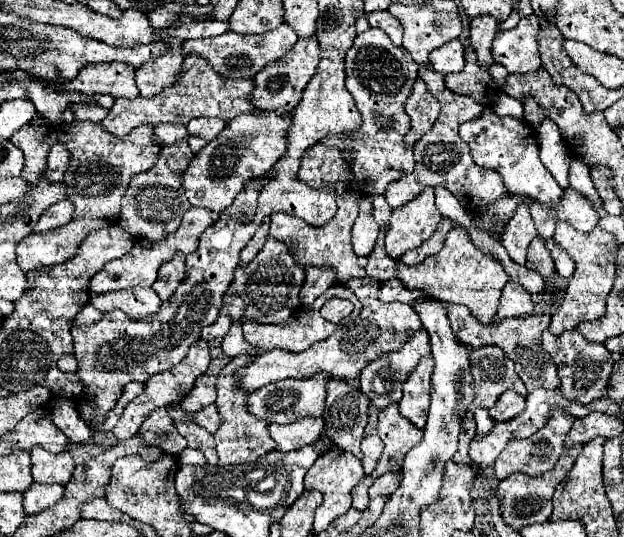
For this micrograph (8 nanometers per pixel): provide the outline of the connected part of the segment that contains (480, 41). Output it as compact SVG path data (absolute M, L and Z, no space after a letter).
M476 16L470 20L470 44L476 48L478 64L482 68L490 68L492 60L492 40L500 30L500 20L494 16Z

